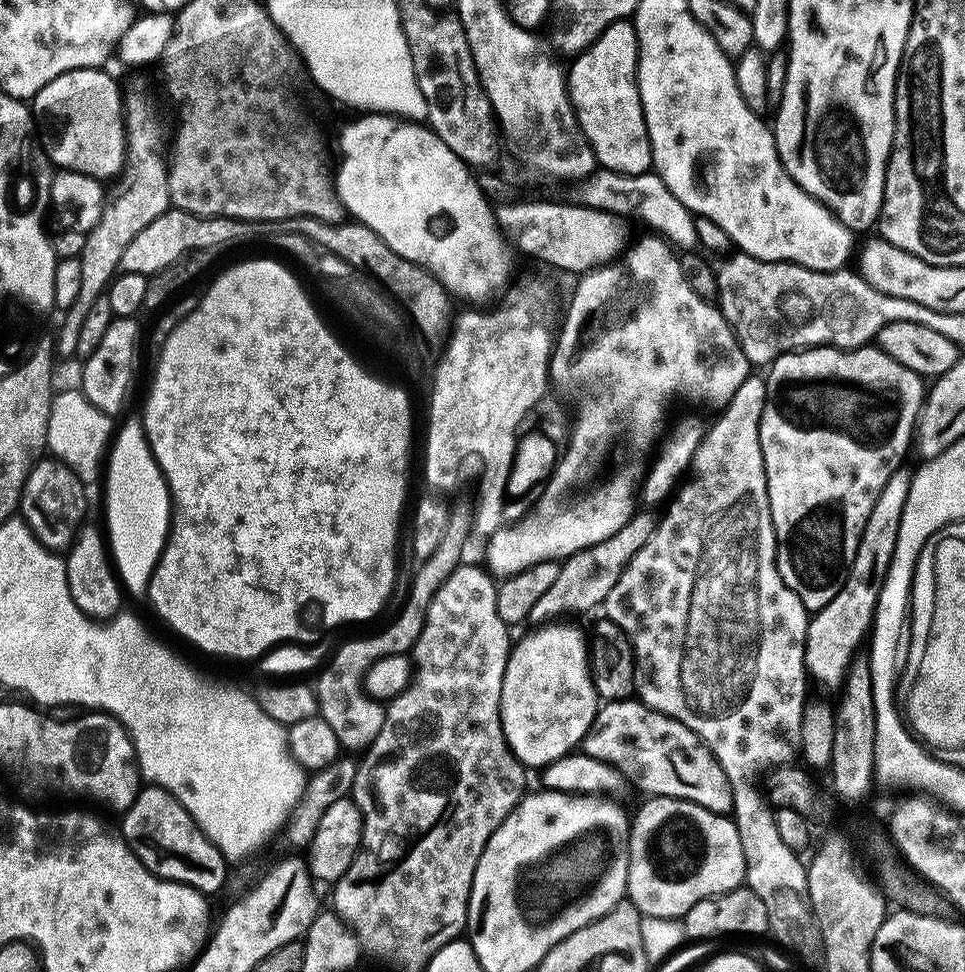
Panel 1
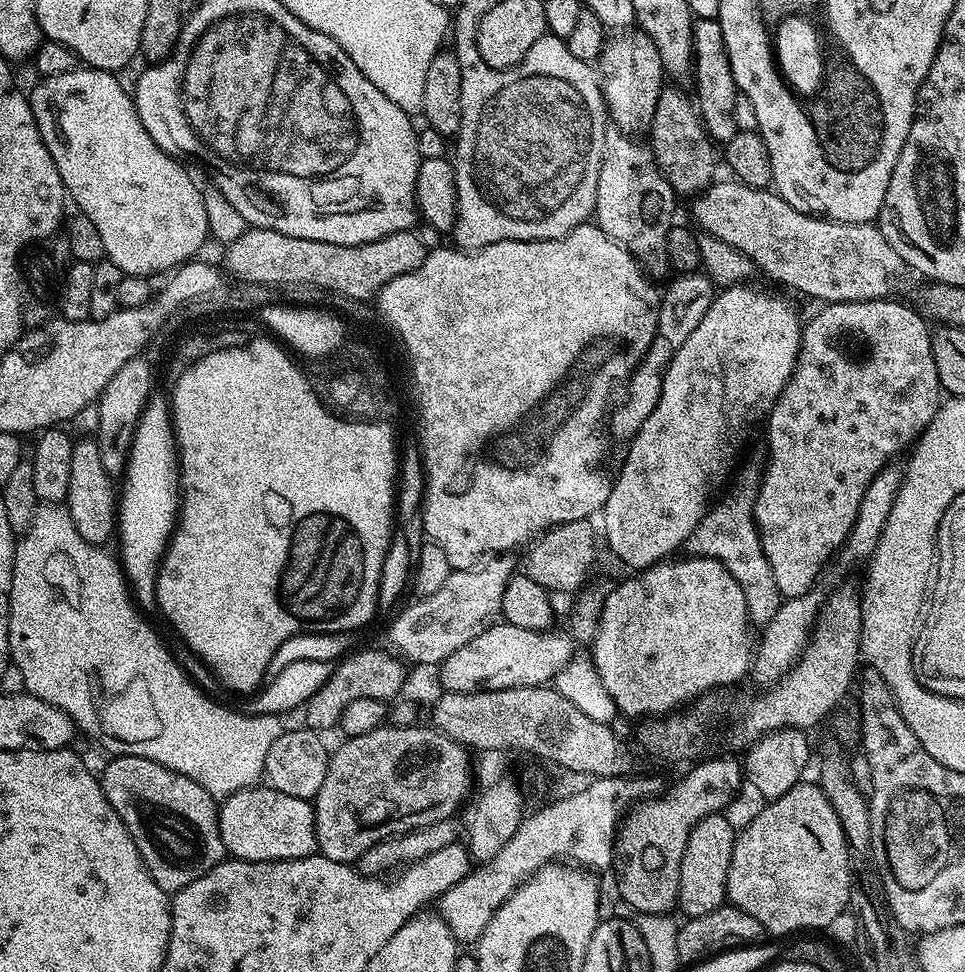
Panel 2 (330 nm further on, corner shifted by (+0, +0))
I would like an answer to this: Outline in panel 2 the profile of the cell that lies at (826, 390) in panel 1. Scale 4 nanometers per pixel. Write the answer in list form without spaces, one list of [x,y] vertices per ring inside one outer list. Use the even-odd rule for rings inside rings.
[[[896,298],[882,300],[859,300],[858,302],[842,302],[841,304],[825,303],[824,308],[812,321],[803,325],[800,333],[800,353],[792,371],[792,377],[786,382],[776,405],[766,417],[768,424],[768,469],[762,472],[760,488],[756,491],[754,518],[756,529],[760,531],[762,550],[766,554],[766,562],[770,562],[770,570],[774,570],[774,582],[778,586],[781,597],[798,598],[802,594],[813,591],[817,587],[816,579],[824,572],[828,563],[844,547],[846,538],[854,526],[854,518],[858,518],[858,506],[862,502],[862,494],[866,494],[866,486],[874,482],[874,478],[887,464],[893,463],[896,455],[909,446],[915,445],[924,432],[924,428],[934,418],[934,414],[942,407],[942,389],[938,378],[938,366],[934,366],[934,350],[932,349],[932,332],[928,328],[929,321],[919,311],[915,312],[908,304],[899,304]]]

